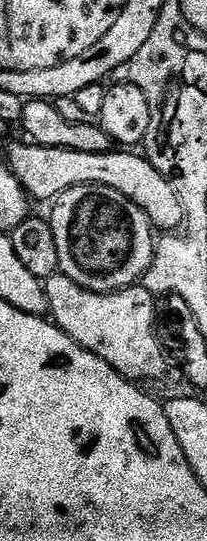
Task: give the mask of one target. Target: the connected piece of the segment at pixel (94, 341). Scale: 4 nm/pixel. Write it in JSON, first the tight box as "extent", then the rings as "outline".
{"extent":[44,272,168,384],"outline":[[[61,272],[45,279],[44,285],[50,305],[49,317],[76,344],[100,356],[117,374],[135,384],[145,383],[145,378],[165,376],[168,359],[154,334],[156,298],[149,290],[135,284],[112,294],[97,294],[84,290]]]}

